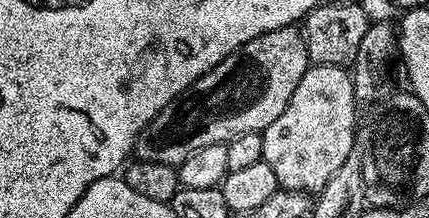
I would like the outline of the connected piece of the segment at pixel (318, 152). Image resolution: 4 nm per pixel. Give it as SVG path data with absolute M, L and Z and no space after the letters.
M311 64L306 74L301 78L301 82L297 82L297 90L293 90L293 98L289 98L289 106L285 106L285 110L281 110L281 114L277 117L268 128L264 128L263 134L263 159L269 166L269 170L273 170L273 174L277 174L277 182L280 189L288 188L289 190L297 190L298 192L306 192L308 194L317 194L325 186L325 182L329 182L329 178L333 178L333 174L337 174L337 169L345 162L345 158L349 158L351 152L357 148L357 107L354 102L354 82L352 73L346 67L337 64Z

